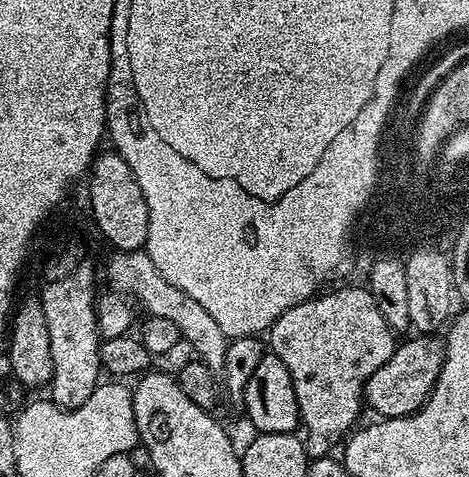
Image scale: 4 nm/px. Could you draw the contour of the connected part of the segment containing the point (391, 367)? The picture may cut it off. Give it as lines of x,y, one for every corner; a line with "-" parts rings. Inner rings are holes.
417,334
414,340
405,340
394,347
391,358
371,374
365,384
364,403
369,404
381,418
399,418
412,416
418,412
433,393
435,382
439,378
439,370
445,357
445,342
437,334

